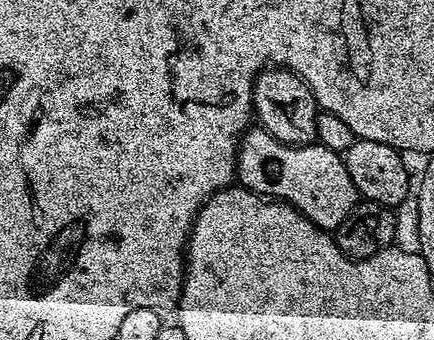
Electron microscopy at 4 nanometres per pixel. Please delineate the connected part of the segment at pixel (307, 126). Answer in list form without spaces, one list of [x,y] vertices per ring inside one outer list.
[[[281,66],[263,68],[254,78],[253,115],[272,138],[285,144],[312,144],[317,141],[316,118],[320,109],[309,84],[295,72]]]

